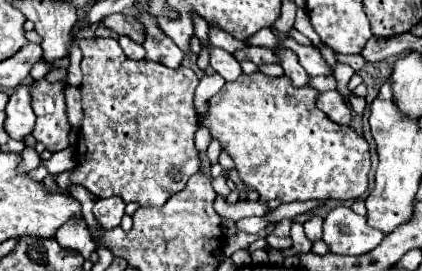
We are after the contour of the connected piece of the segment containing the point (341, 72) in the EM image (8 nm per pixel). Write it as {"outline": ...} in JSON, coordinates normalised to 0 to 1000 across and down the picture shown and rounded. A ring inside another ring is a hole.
{"outline":[[[801,232],[801,240],[791,247],[791,284],[796,284],[796,299],[801,299],[801,343],[806,343],[806,351],[815,351],[820,365],[829,358],[825,299],[829,299],[829,284],[834,284],[834,277],[839,277],[839,255],[834,255],[834,247],[825,247],[825,240]]]}

